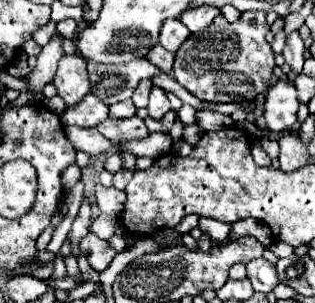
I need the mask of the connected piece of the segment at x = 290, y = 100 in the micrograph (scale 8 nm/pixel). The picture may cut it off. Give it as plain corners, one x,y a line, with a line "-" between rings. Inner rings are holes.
279,79
267,93
265,93
265,109
263,117
267,121
269,131
289,131
297,123
297,89
291,79

